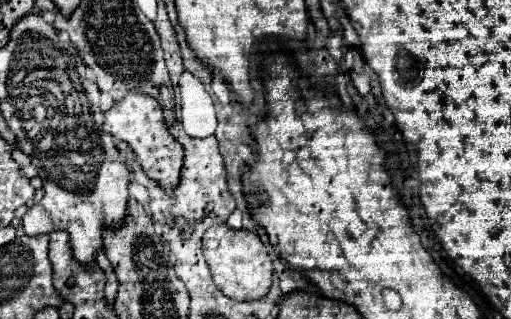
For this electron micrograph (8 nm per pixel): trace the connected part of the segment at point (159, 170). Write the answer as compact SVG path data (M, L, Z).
M130 90L122 100L114 102L112 108L104 112L102 130L112 134L118 140L128 142L130 148L140 158L140 166L152 180L156 180L166 190L176 188L180 180L180 168L182 168L182 146L170 136L162 116L162 108L156 98Z

